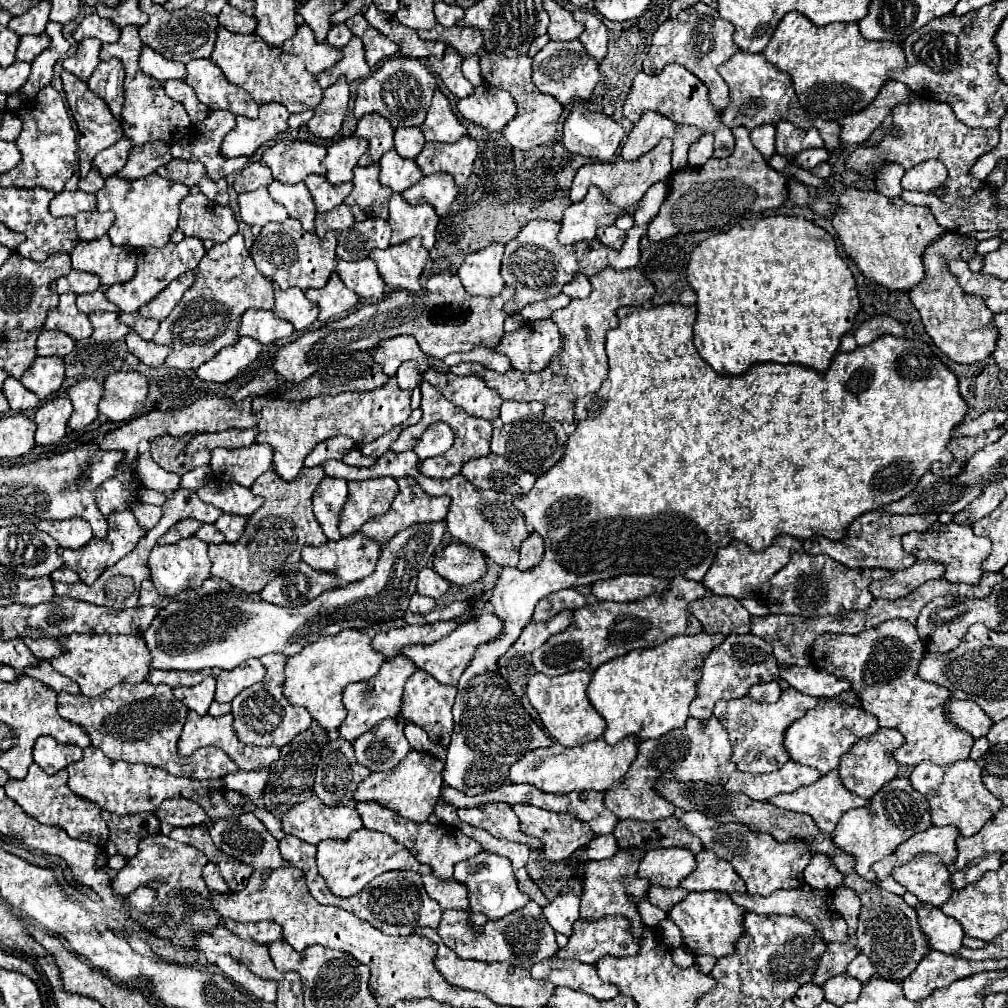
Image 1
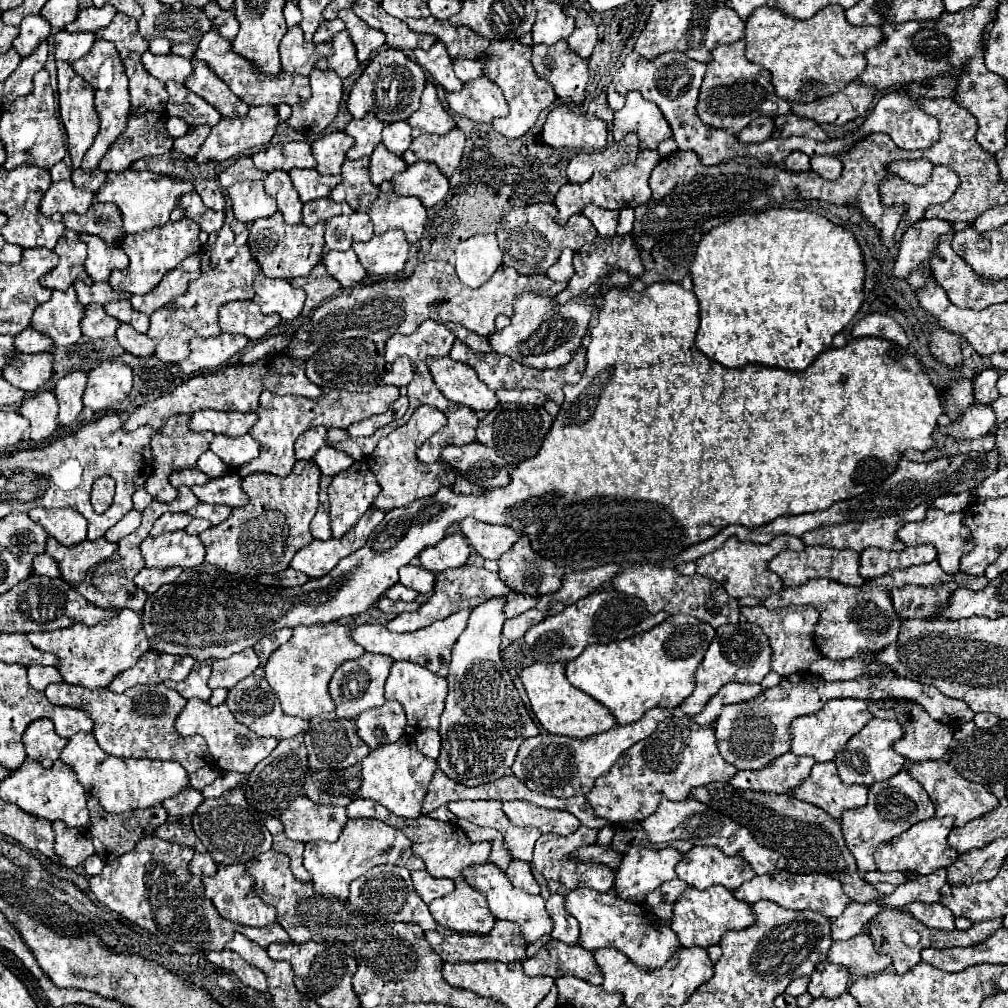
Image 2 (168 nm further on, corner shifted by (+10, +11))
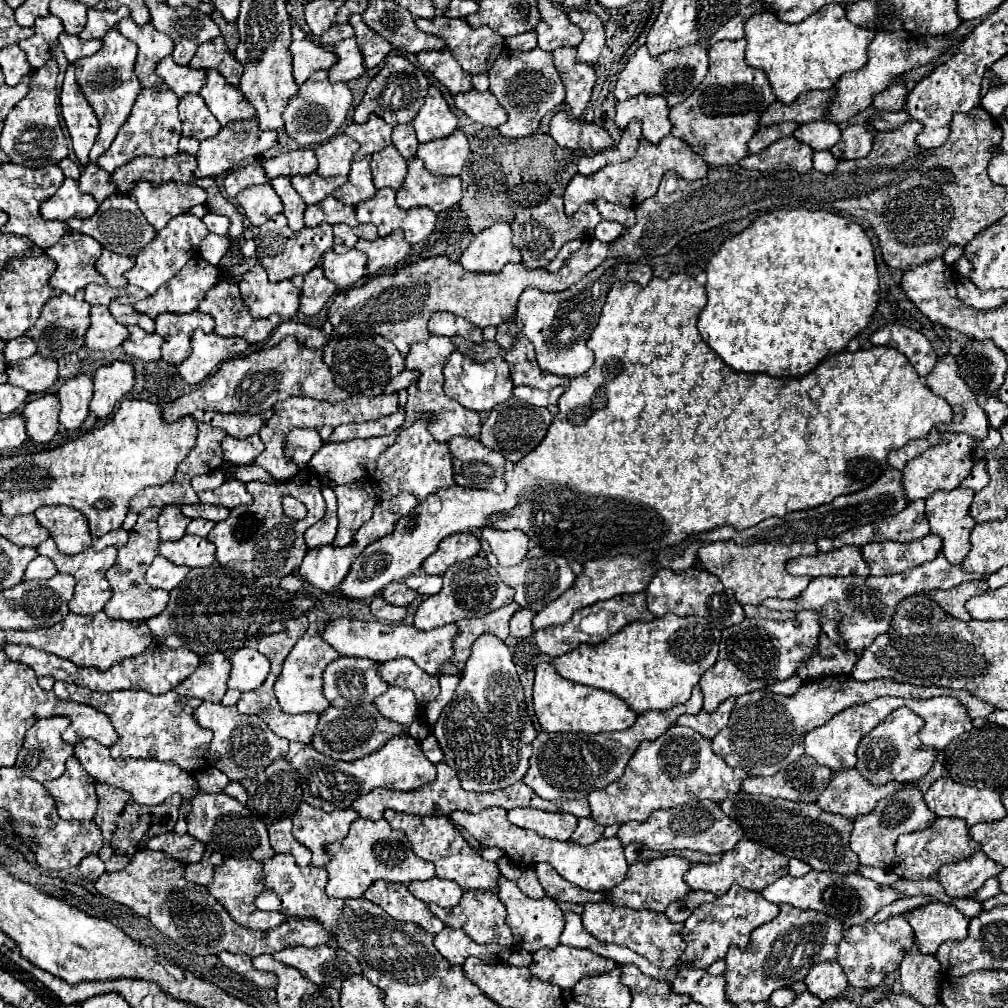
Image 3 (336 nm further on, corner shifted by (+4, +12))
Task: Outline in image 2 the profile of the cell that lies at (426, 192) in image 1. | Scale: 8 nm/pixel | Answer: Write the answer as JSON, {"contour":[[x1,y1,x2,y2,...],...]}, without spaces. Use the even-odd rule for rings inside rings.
{"contour":[[414,163,406,171,394,175,394,191,398,195,418,197,424,207,432,207,448,193,448,179,434,167,434,163]]}

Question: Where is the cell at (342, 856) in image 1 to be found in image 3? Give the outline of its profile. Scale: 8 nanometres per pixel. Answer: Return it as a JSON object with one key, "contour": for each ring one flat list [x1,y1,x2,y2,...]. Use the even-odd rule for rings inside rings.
{"contour":[[358,818,344,840,328,846,328,852,332,854,328,870,328,896,332,898,360,898,364,890,376,882,376,880,388,880,388,882,414,882,414,880,428,880,434,878,434,866,432,862,426,862,418,858,410,842,406,840,406,834,402,830,390,828,390,824,382,820,366,820]]}

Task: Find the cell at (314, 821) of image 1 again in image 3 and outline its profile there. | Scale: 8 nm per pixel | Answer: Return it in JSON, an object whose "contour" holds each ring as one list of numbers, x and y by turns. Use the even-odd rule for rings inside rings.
{"contour":[[300,804,292,818,294,822,292,834,300,844,304,844,312,852,312,862,310,862,312,866,326,866,330,860,326,844,342,840,356,818,358,814,352,808,328,814,308,804]]}

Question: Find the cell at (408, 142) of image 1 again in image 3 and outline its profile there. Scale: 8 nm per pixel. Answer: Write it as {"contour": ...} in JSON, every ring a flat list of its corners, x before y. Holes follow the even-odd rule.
{"contour":[[400,124,394,128,392,132,392,144,396,146,396,150,406,158,414,158,416,156,416,148,418,148,418,140,414,134,414,128,410,124]]}

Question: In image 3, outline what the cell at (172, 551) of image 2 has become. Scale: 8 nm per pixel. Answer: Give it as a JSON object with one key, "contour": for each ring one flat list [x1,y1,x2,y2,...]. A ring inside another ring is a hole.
{"contour":[[190,534,176,542,162,542,158,554,174,564,182,564,188,568,210,566,216,560,214,544,206,538,192,538]]}

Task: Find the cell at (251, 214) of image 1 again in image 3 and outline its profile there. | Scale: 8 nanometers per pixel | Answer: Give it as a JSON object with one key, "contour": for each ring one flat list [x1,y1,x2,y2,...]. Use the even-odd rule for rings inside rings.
{"contour":[[270,184,250,186,248,190,244,190,244,192,240,192,236,196,236,204,242,208,244,216,254,226,262,226,274,214,280,214,282,212,280,198,278,198,278,194,274,192,274,188]]}

